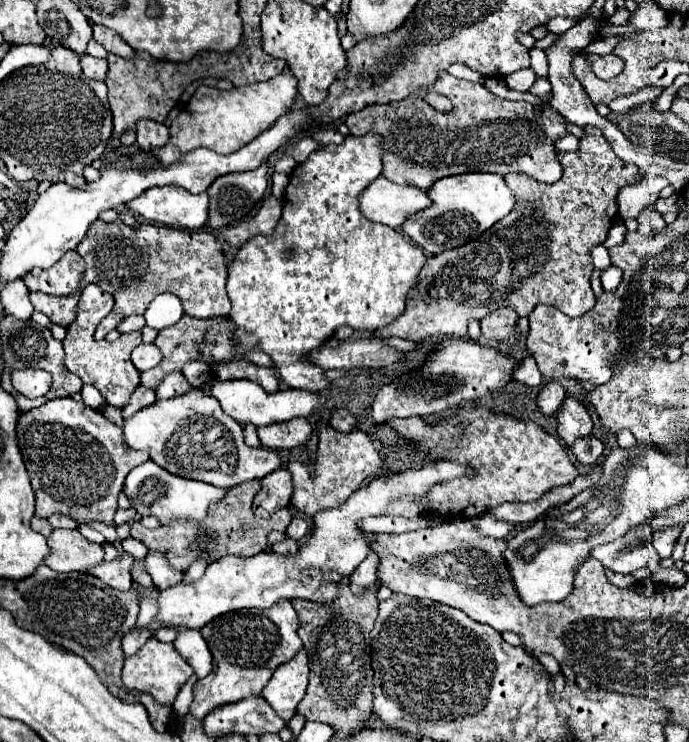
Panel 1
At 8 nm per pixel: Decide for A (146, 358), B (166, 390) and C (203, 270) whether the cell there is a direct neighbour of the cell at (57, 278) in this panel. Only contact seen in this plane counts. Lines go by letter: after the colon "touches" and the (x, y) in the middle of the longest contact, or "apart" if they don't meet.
A: apart
B: apart
C: touches (84, 267)

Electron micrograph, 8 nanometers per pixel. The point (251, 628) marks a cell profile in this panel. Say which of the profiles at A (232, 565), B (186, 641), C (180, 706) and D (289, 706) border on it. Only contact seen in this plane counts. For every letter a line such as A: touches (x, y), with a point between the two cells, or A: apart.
A: touches (245, 608)
B: touches (210, 652)
C: touches (193, 696)
D: touches (277, 667)

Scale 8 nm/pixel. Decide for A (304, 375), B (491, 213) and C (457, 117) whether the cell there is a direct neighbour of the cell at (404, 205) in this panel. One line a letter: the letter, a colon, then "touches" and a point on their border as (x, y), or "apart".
A: touches (366, 217)
B: touches (417, 211)
C: touches (402, 183)

